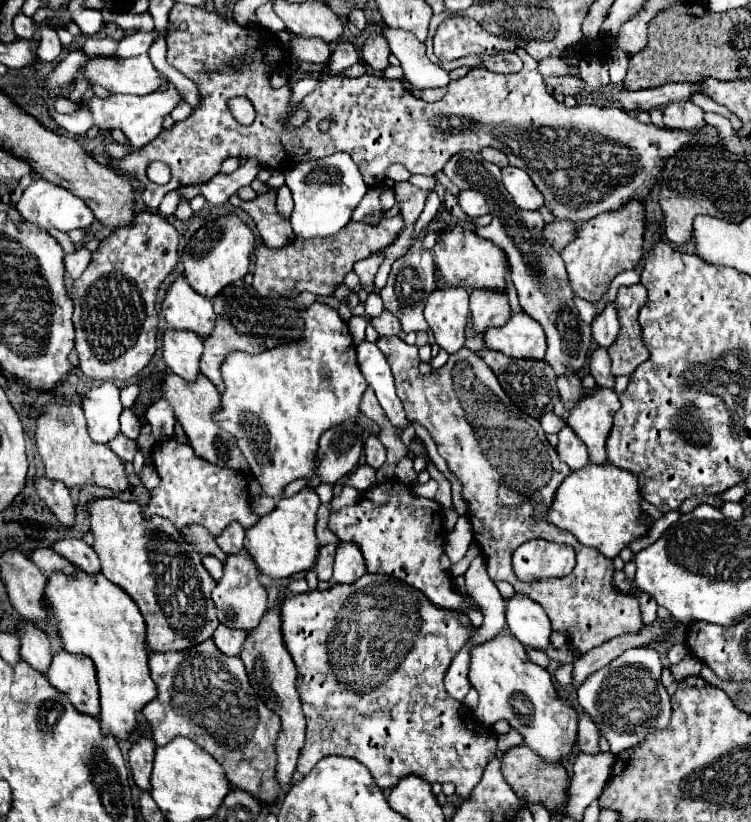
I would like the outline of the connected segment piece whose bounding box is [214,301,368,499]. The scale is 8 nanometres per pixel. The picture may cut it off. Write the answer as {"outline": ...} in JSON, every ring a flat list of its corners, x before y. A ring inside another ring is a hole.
{"outline":[[314,303,314,305,310,305,310,309,306,309,306,311,302,311,302,319,306,321,306,337,304,337,304,341,300,341,298,345,280,345,280,347,274,347,274,349,270,349,270,351,262,351,262,353,258,353,258,355,248,355,248,353,230,353,230,357,226,357,226,361,222,363,222,377,224,377,224,381,226,381,226,393,222,395,222,409,218,411,218,413,214,413,214,421,218,421,218,425,222,425,222,429,226,429,228,433,234,433,234,437,238,439,238,447,242,449,242,453,244,453,244,457,246,457,246,461,250,463,250,469,252,469,252,475,256,477,256,481,260,481,260,485,262,485,262,489,264,489,264,493,268,495,268,497,274,497,274,499,280,499,282,497,282,491,284,491,284,487,288,485,288,483,292,483,292,481,296,481,296,479,310,479,310,477,316,477,316,467,318,467,318,437,326,431,326,429,330,429,330,427,334,427,334,425,338,425,338,423,342,423,342,421,346,421,346,419,358,419,360,417,360,411,358,411,358,405,360,405,360,401,362,401,362,395,364,395,364,389,368,387,366,385,366,379,362,377,362,373,360,373,360,369,358,369,358,361,356,361,356,347,354,347,354,343,352,343,352,337,350,337,350,333,348,333,348,325,340,319,340,315,338,315,338,311,334,311,332,307,328,307,326,303],[250,429,254,429,254,433,258,433,258,437,262,437,262,441,258,441,258,437,250,437]]}

